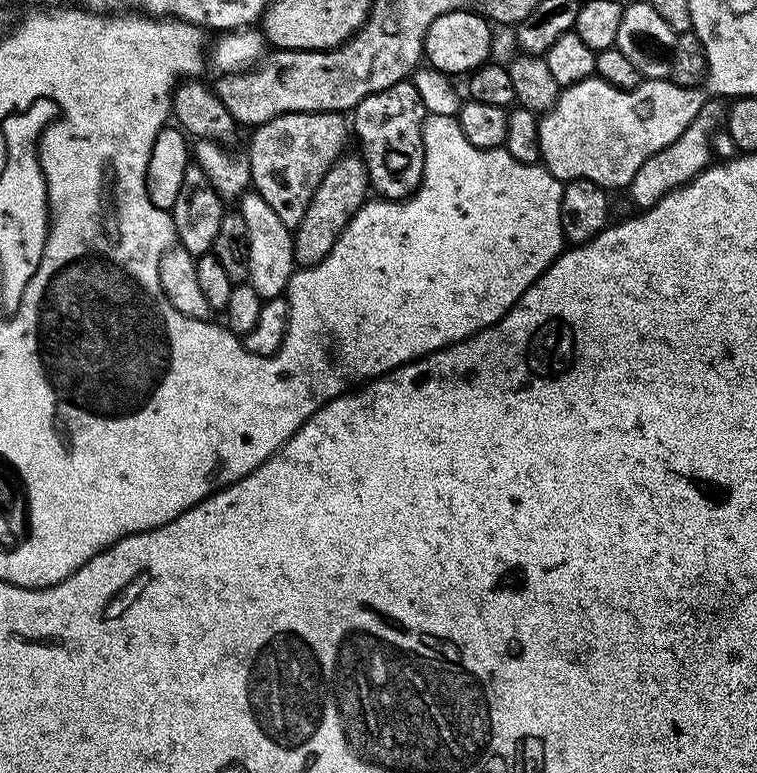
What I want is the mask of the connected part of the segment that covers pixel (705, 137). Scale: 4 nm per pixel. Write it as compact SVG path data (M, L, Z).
M705 99L698 118L694 118L694 122L690 122L690 126L686 126L686 130L682 130L682 134L678 134L674 142L670 142L670 146L658 150L658 154L650 154L650 158L646 158L642 166L638 166L638 174L634 174L626 189L627 195L632 195L633 202L637 204L635 206L637 209L653 208L667 192L682 187L686 182L693 180L699 172L709 167L713 159L711 158L712 131L715 130L716 123L719 120L721 123L725 116L725 105L719 99Z

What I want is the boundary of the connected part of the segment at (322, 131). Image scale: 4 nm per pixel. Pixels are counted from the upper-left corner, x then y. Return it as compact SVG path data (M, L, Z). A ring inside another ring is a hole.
M291 112L265 124L257 124L251 132L252 141L246 145L252 171L251 187L266 200L288 228L295 230L298 222L302 222L302 214L306 214L306 206L310 206L310 198L314 198L314 190L318 190L326 170L334 166L338 157L345 155L344 143L348 136L350 140L349 121L339 112Z

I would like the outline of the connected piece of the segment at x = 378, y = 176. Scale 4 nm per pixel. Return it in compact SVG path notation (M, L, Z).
M411 79L362 98L351 113L355 139L360 139L358 152L364 158L371 191L377 197L406 200L419 188L424 177L424 118L422 96Z

